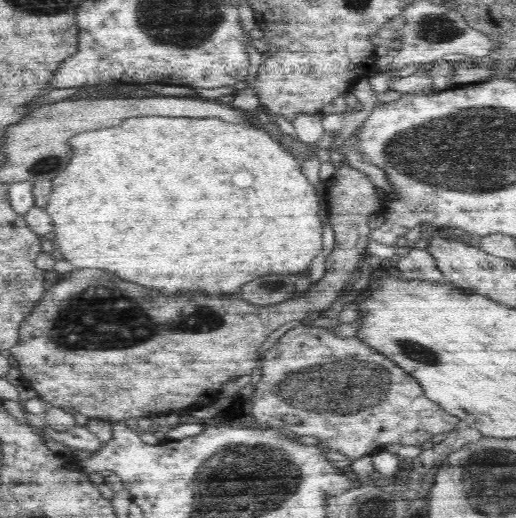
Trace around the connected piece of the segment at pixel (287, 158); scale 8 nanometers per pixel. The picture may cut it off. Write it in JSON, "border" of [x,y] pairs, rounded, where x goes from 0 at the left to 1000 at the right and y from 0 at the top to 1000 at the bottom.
{"border":[[[252,228],[231,243],[147,259],[134,278],[143,293],[136,317],[101,347],[105,367],[87,398],[103,432],[107,477],[147,517],[194,517],[213,521],[236,541],[260,544],[283,556],[314,556],[326,568],[376,560],[411,571],[450,568],[450,560],[504,537],[508,529],[574,529],[597,521],[601,506],[626,483],[620,417],[616,417],[616,378],[601,359],[601,349],[585,334],[583,319],[568,295],[547,288],[547,274],[512,251],[484,241],[426,236],[422,228]]]}

